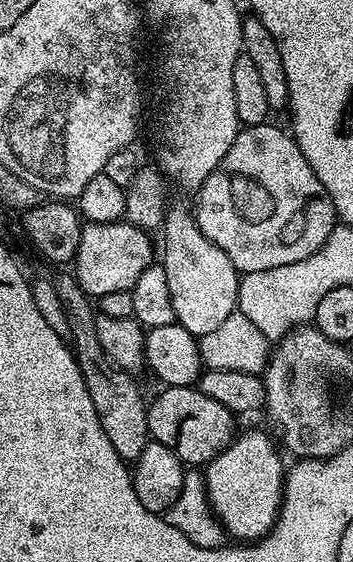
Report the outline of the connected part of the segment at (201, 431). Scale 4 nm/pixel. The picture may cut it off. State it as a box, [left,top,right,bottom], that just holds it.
[147,385,238,465]

